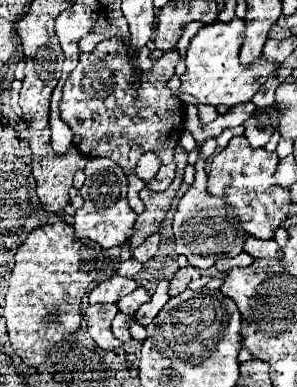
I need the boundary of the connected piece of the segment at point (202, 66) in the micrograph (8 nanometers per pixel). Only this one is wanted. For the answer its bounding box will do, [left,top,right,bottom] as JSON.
[180,18,276,106]

